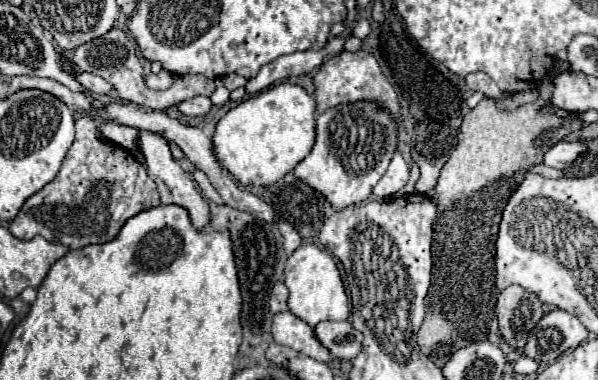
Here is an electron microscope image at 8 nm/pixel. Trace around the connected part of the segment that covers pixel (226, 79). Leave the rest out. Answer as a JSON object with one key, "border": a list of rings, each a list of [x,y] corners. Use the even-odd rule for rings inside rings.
{"border":[[[224,75],[224,77],[218,79],[218,85],[224,85],[224,87],[228,87],[232,91],[236,87],[244,87],[246,85],[246,79],[240,77],[240,75]]]}

